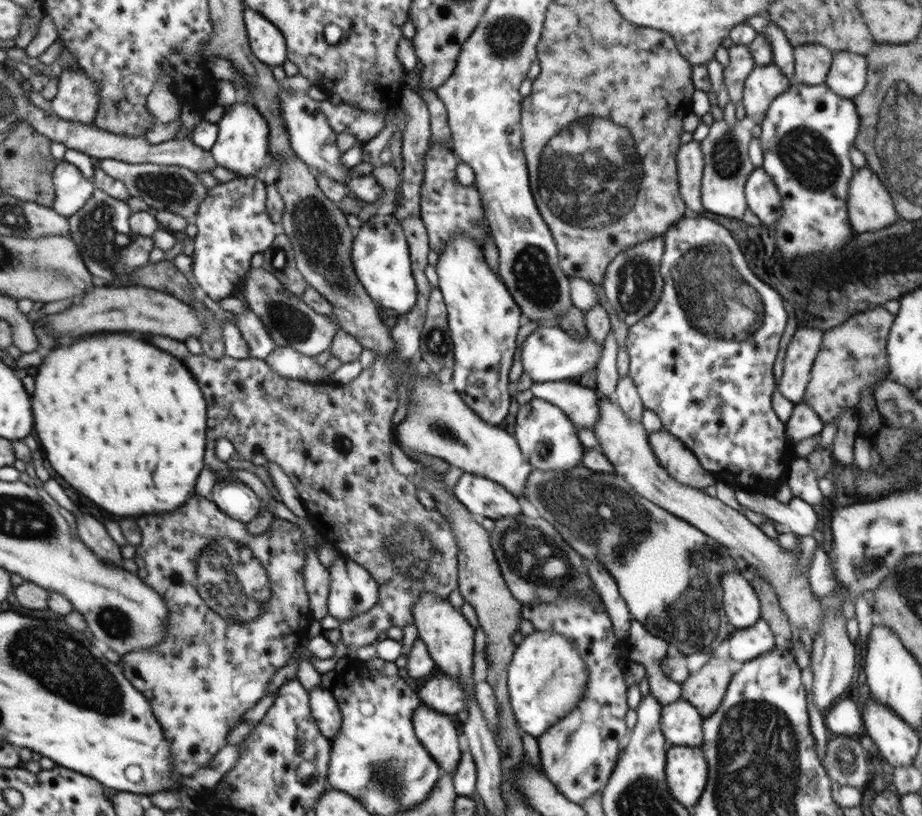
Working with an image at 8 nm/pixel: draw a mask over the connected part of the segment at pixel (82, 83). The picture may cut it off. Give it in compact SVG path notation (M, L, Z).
M65 69L58 78L52 112L64 120L89 124L98 111L99 84L84 69Z

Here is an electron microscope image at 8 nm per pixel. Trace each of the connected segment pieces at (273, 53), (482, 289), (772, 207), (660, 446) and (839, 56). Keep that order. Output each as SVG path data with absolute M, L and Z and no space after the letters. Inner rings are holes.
M246 9L244 19L253 55L271 68L283 65L287 59L287 43L282 32L256 10Z
M454 235L449 241L450 244L446 244L446 252L439 254L435 267L438 275L437 287L441 290L447 308L449 331L452 344L455 346L454 372L451 381L454 382L455 391L464 404L468 404L488 424L498 426L506 418L510 400L512 400L512 396L508 393L508 374L514 364L521 310L506 285L488 267L483 248L478 246L476 239L466 235Z
M756 167L745 184L747 207L760 218L764 224L772 224L781 217L781 196L772 177L762 168Z
M663 428L650 432L647 437L656 459L674 481L702 490L716 484L714 474L702 467L692 450L686 448L677 436Z
M833 51L833 61L825 85L842 98L856 98L867 83L868 63L865 55Z

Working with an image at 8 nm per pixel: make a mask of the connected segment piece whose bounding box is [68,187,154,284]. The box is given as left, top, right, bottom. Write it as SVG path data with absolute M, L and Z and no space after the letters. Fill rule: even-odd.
M95 187L93 195L85 202L85 205L76 214L68 218L70 236L78 248L78 252L82 255L84 264L93 276L97 276L106 284L114 284L119 280L127 280L131 272L135 272L137 268L144 266L149 262L148 256L153 248L153 238L135 233L129 227L129 218L132 213L126 204L126 201L110 197L107 193L100 191Z

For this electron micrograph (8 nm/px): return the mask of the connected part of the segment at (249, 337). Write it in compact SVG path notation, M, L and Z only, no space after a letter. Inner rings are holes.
M246 309L245 313L232 314L238 319L236 326L240 329L244 340L248 343L250 358L265 360L277 344L266 330L264 322L254 312Z

